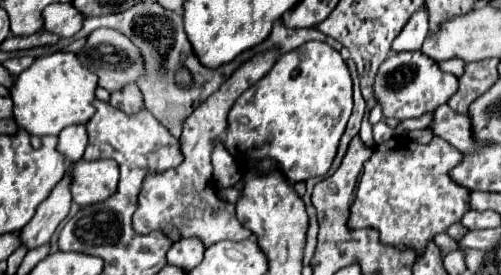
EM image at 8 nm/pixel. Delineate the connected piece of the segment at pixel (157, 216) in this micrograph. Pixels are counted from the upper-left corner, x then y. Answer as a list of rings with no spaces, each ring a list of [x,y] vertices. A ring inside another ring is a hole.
[[[272,48],[266,50],[248,62],[244,62],[232,76],[226,80],[218,92],[214,92],[208,100],[204,100],[202,106],[196,108],[196,112],[186,120],[180,146],[184,154],[184,162],[178,168],[158,172],[154,176],[148,176],[144,180],[142,192],[138,196],[138,210],[134,214],[134,230],[140,234],[148,234],[152,230],[162,230],[168,238],[182,240],[198,236],[206,246],[212,246],[220,240],[244,240],[252,232],[244,228],[234,212],[234,204],[224,202],[216,194],[216,184],[212,180],[212,164],[210,164],[210,152],[216,142],[220,142],[226,136],[228,130],[228,112],[234,106],[234,102],[240,98],[244,90],[248,90],[252,84],[256,84],[278,60],[280,50]]]

